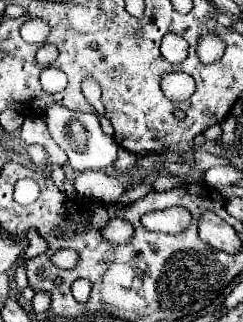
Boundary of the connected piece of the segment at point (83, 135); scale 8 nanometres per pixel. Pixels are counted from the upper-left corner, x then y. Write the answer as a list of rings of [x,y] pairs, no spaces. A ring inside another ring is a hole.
[[[50,106],[48,112],[42,116],[42,120],[46,122],[52,138],[56,140],[56,144],[66,150],[68,154],[68,164],[76,170],[76,172],[84,172],[84,170],[106,170],[112,166],[112,162],[116,160],[116,152],[118,152],[118,144],[114,138],[106,136],[100,128],[100,120],[94,114],[74,114],[62,106]]]

